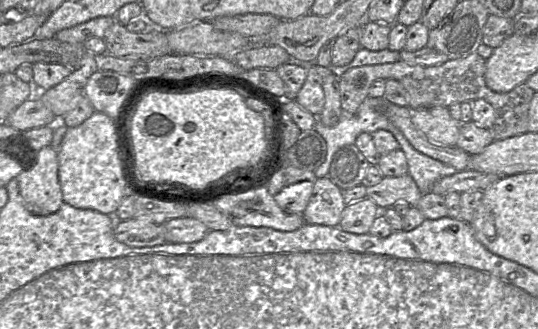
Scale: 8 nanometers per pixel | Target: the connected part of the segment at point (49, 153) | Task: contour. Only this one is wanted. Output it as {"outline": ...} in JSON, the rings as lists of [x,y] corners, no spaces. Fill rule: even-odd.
{"outline":[[[52,146],[41,148],[36,155],[23,159],[28,167],[18,176],[19,192],[26,209],[34,215],[46,216],[55,213],[63,203],[58,176],[58,156]]]}

